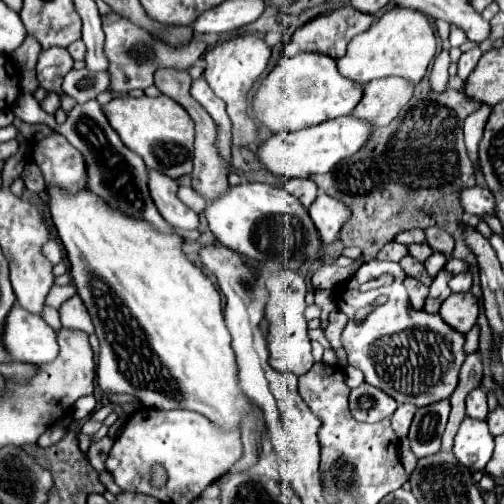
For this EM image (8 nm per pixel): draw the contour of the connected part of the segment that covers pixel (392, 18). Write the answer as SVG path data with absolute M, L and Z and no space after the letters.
M392 8L384 12L380 20L374 22L366 32L356 36L348 44L346 54L336 62L336 66L344 78L360 86L366 86L372 80L388 76L400 76L410 86L418 86L426 76L428 64L434 60L434 54L436 54L436 36L430 18L414 10Z

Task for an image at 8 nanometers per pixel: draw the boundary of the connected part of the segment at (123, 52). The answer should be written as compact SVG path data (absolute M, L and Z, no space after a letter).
M112 12L102 16L102 24L104 24L104 34L106 34L106 58L108 58L108 70L112 74L112 92L120 92L126 94L134 88L148 88L154 82L154 72L158 68L180 68L186 70L190 68L206 50L206 44L202 42L188 42L180 48L172 48L168 44L164 44L162 40L154 38L152 34L144 32L142 28L138 28L136 24L132 24L130 20L122 20L120 14Z

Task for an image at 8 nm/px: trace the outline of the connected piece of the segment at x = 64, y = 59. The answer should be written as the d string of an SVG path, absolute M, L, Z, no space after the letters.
M48 48L40 52L36 74L38 74L39 85L46 88L48 92L56 92L60 96L60 108L68 114L70 108L76 104L68 94L62 90L64 76L72 70L72 56L66 48Z

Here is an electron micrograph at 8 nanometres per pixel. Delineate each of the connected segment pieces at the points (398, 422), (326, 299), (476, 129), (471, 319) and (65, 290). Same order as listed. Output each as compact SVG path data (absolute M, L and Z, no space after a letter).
M402 404L392 414L390 420L392 420L392 428L394 428L394 432L396 432L398 438L406 438L408 428L410 428L410 422L414 418L414 412L416 412L416 406L414 404Z
M316 290L314 294L314 302L320 306L320 309L322 309L320 315L320 328L324 331L329 323L328 318L330 312L336 308L334 299L331 294L326 293L324 290Z
M480 106L476 112L472 112L466 122L464 122L464 136L466 136L466 148L468 148L468 156L472 158L474 166L476 166L476 184L484 186L484 178L482 178L482 172L480 172L480 164L478 164L478 144L482 140L482 134L484 134L484 126L486 126L486 120L490 116L490 106Z
M468 290L468 292L450 294L440 306L440 316L448 324L452 324L452 328L456 328L458 332L470 332L470 328L476 324L478 310L480 310L478 300Z
M68 284L68 286L52 286L46 298L46 306L60 306L64 302L64 298L70 298L76 294L76 286Z

